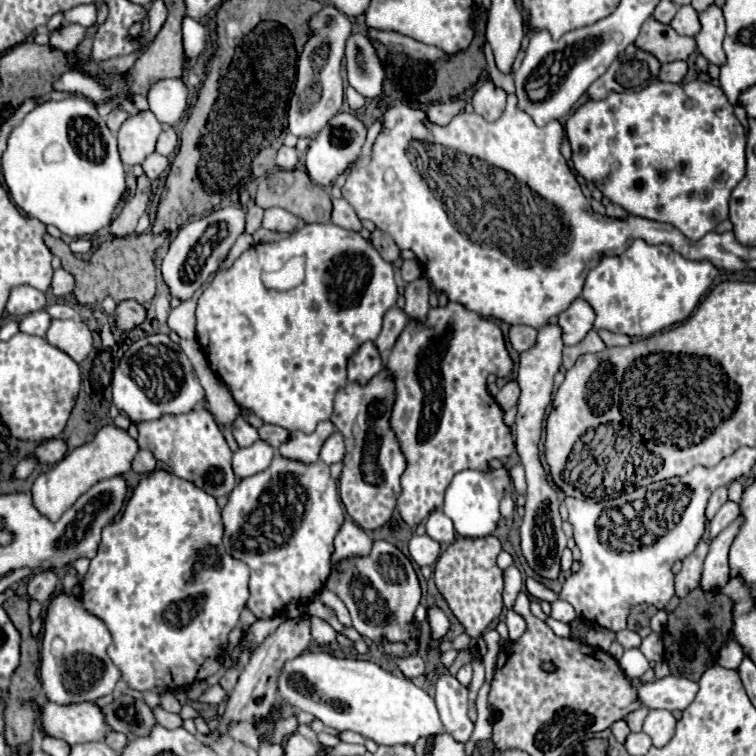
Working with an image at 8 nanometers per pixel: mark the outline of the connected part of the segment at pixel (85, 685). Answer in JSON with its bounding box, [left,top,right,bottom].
[40,591,120,705]

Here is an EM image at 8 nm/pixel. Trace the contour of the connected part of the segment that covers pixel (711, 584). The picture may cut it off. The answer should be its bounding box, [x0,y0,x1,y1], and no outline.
[700,517,742,591]

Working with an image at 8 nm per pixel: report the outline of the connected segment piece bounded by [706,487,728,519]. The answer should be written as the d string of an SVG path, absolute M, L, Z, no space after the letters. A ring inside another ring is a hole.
M718 487L718 489L712 493L710 501L708 501L706 517L708 517L708 519L712 519L712 517L716 515L716 511L718 511L726 501L728 501L728 489L726 489L726 487Z

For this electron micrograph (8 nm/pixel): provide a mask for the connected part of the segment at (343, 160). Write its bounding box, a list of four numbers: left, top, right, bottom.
[306,113,366,187]

